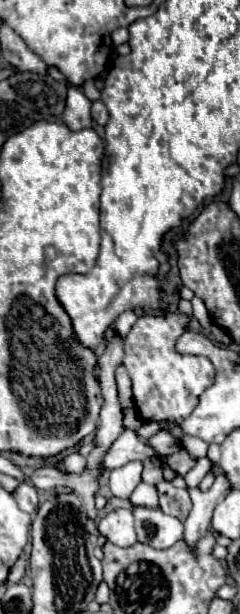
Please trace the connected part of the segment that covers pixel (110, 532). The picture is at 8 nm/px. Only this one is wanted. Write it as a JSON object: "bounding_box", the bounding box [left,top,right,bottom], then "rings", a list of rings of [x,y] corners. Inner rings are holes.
{"bounding_box":[98,509,136,547],"rings":[[[122,509],[110,511],[98,523],[98,531],[102,537],[106,537],[110,543],[118,547],[132,547],[136,543],[132,511],[122,511]]]}

